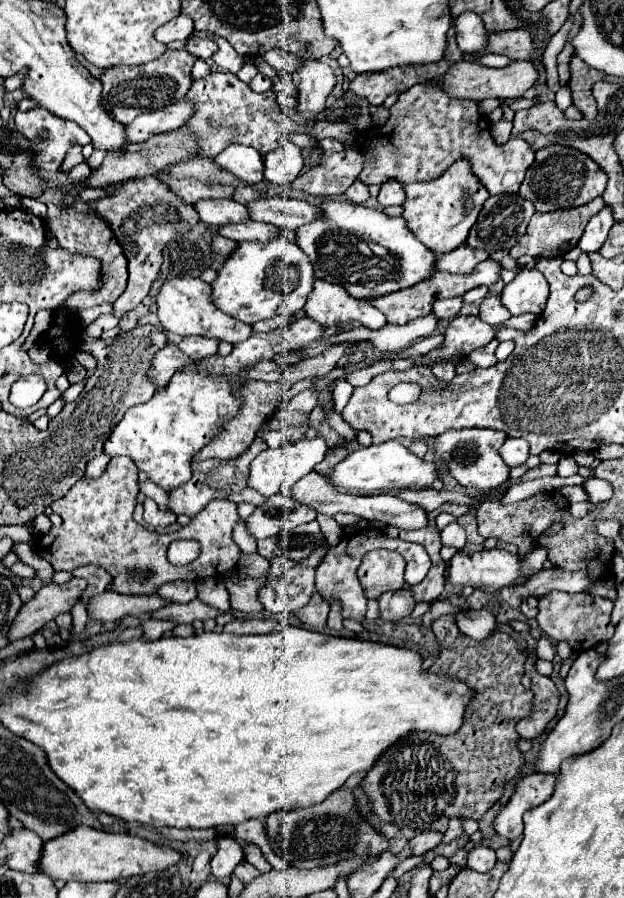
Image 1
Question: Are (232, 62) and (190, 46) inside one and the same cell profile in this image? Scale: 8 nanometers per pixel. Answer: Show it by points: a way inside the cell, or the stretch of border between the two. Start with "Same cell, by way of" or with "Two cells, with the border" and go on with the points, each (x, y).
Two cells, with the border (191, 36), (193, 37), (193, 35), (195, 35), (196, 37), (207, 37), (208, 39), (213, 39), (214, 42), (217, 42), (217, 52), (210, 59)

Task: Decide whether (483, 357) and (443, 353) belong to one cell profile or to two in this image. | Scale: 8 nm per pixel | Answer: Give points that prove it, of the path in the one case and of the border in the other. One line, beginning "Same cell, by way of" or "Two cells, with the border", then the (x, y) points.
Two cells, with the border (467, 358), (474, 350), (479, 349), (479, 347), (484, 347), (485, 345), (488, 345), (493, 339), (496, 338)

